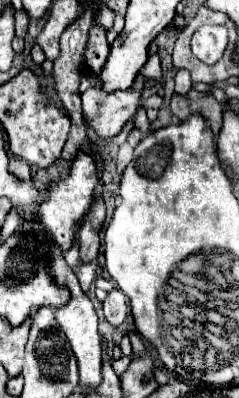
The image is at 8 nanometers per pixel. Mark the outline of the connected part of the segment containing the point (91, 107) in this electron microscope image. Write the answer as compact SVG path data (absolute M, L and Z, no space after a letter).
M88 88L82 94L84 120L98 138L116 136L138 108L140 92L136 90L104 92L100 88Z

